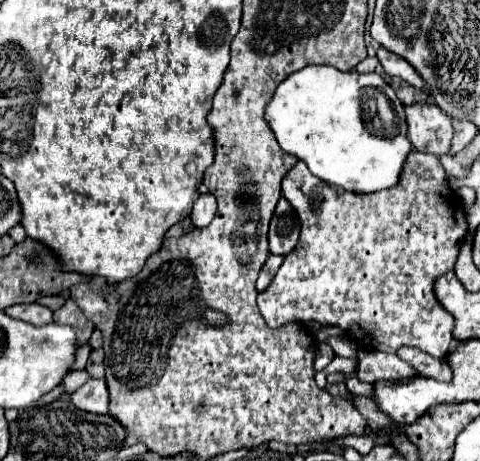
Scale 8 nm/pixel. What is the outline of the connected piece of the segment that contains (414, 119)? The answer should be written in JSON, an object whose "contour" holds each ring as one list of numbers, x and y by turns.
{"contour":[[413,104,405,106,409,132,413,148,419,152,443,156,449,150,449,142,453,138,451,118,435,104]]}

